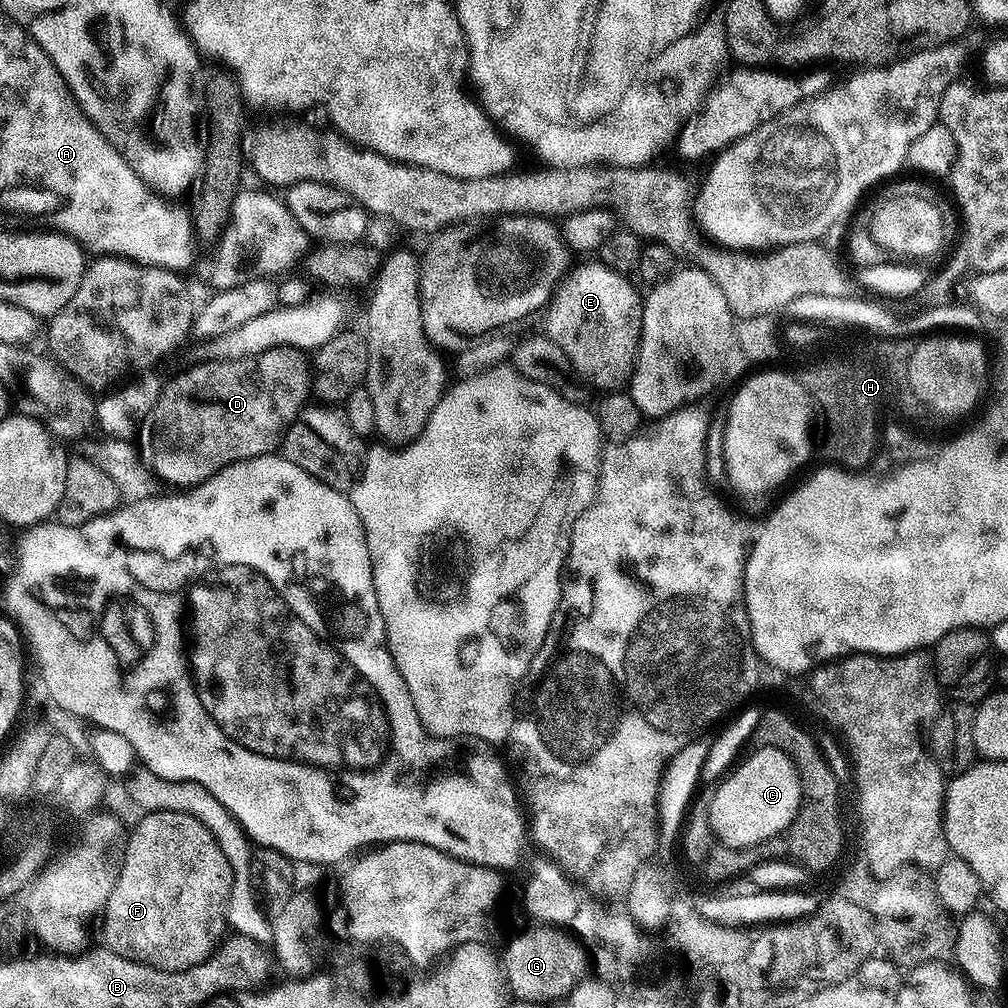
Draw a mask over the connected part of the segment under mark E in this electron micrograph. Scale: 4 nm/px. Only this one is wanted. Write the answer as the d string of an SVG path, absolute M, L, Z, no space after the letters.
M593 262L580 264L575 268L576 265L556 285L543 313L543 331L562 349L562 354L570 358L570 366L585 385L593 384L594 387L600 388L599 390L623 389L636 370L644 309L642 292L631 284L633 281L629 277L623 276L618 270L610 270L610 266L605 264Z

